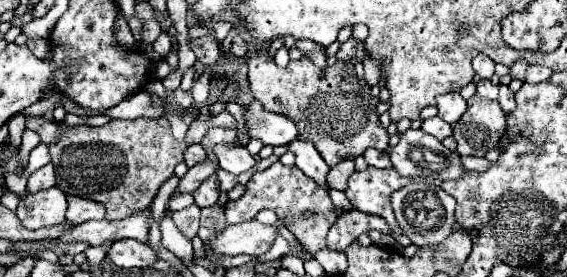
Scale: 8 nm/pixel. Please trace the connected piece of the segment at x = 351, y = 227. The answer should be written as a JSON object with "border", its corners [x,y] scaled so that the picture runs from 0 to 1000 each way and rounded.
{"border":[[[630,758],[605,765],[577,845],[577,895],[591,910],[608,910],[608,895],[619,874],[626,874],[637,845],[651,845],[654,830],[668,830],[683,845],[686,816],[679,794],[672,794],[672,780],[658,780]]]}

